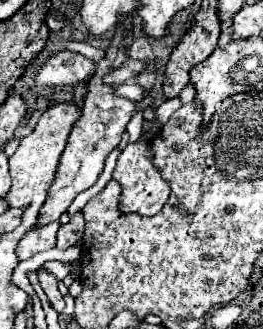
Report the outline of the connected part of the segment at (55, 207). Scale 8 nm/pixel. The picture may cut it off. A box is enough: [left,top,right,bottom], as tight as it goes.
[36,19,136,227]

